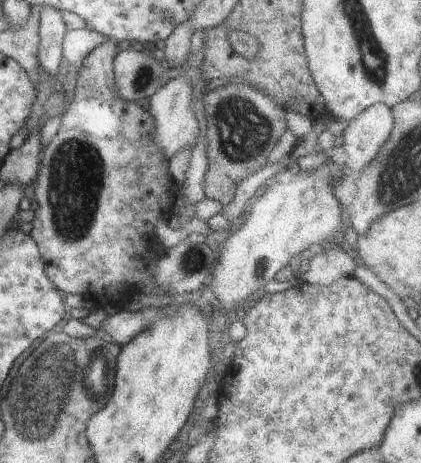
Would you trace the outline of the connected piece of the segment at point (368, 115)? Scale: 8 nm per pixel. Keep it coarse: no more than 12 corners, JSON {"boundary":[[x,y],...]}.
{"boundary":[[374,104],[347,120],[344,183],[378,155],[392,110]]}

